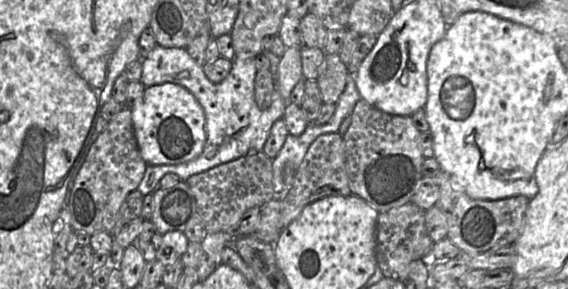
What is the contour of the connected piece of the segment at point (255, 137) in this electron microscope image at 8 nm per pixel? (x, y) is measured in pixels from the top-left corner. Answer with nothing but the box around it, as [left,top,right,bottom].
[138,44,288,196]

